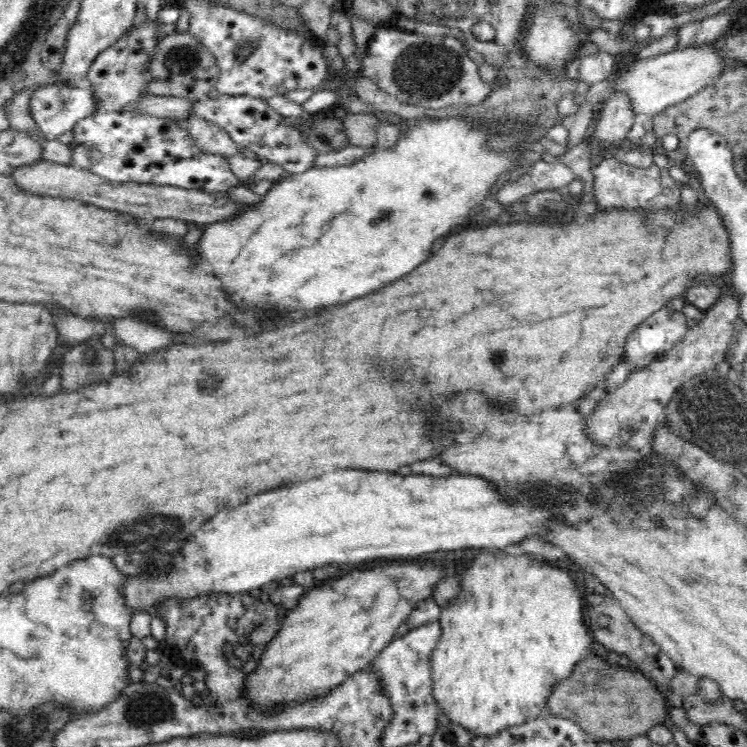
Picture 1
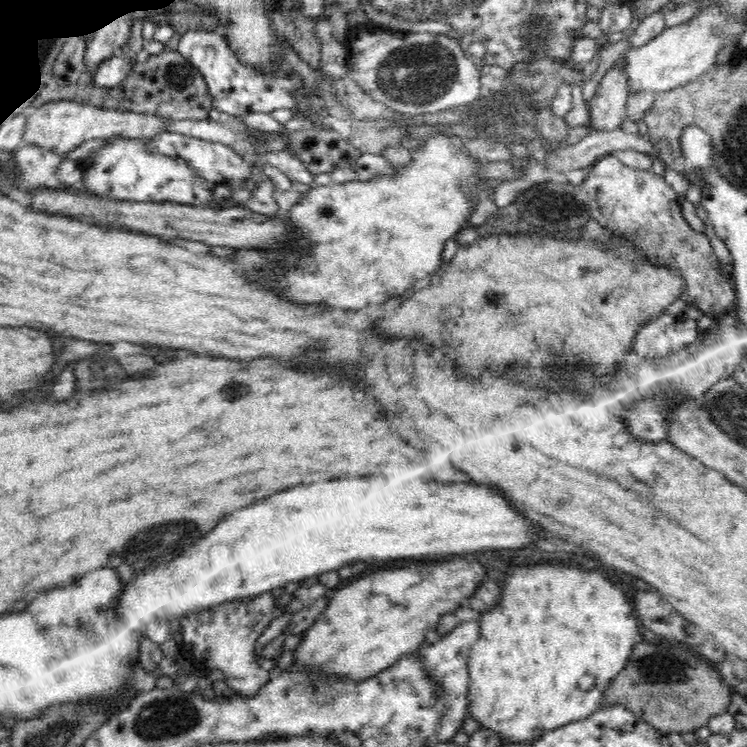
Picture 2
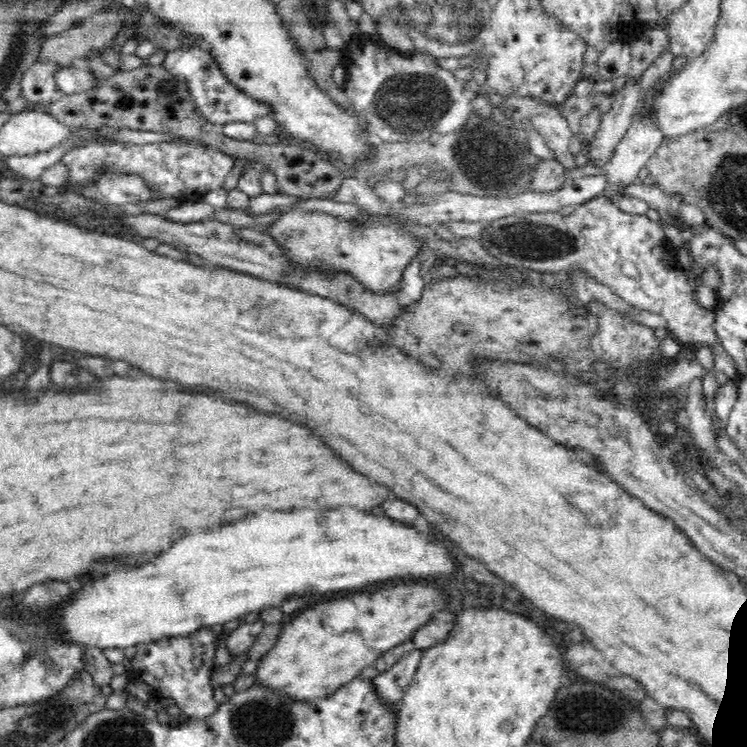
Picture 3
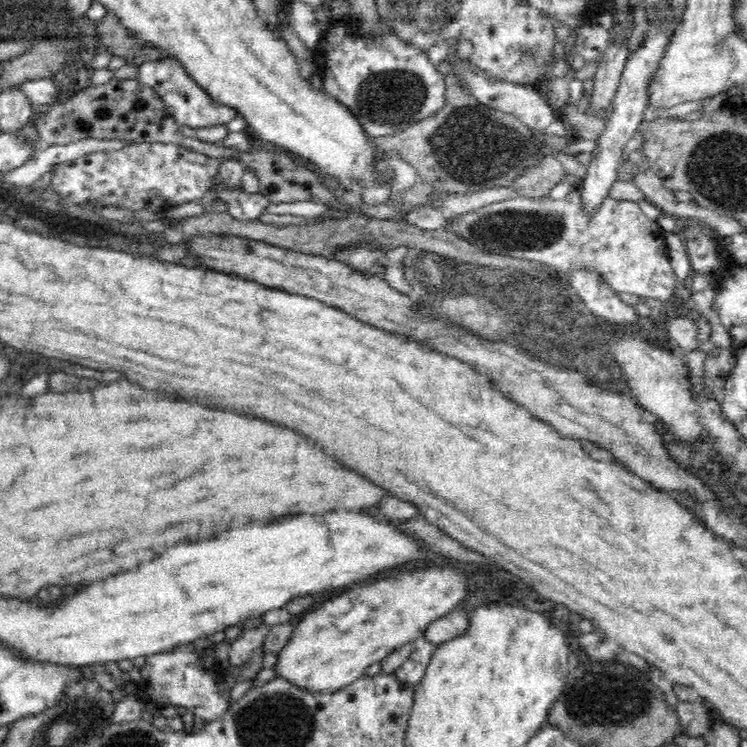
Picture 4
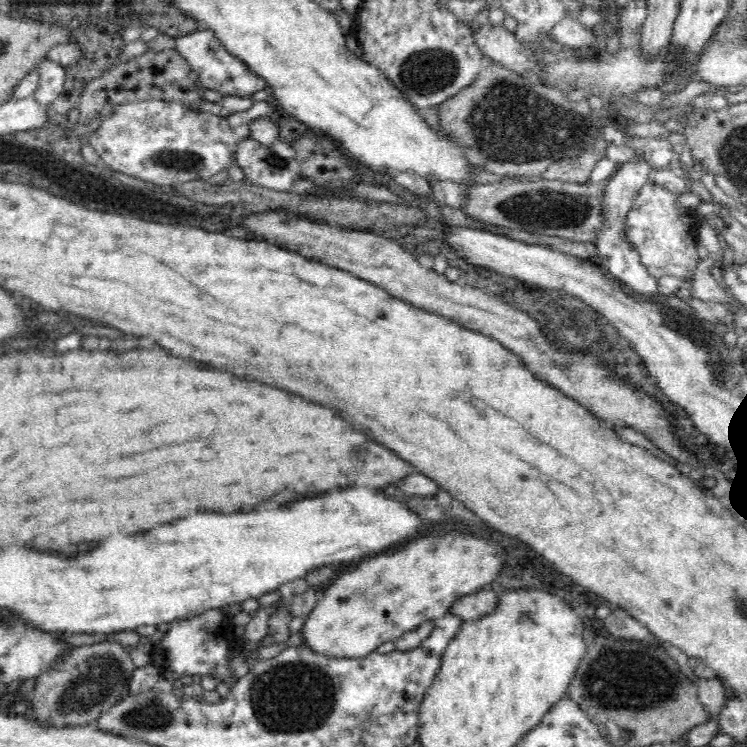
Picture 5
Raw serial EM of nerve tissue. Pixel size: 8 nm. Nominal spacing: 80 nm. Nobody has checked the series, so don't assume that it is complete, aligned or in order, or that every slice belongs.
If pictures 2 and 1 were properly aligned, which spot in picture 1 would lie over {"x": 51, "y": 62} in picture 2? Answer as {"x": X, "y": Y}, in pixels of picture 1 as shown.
{"x": 41, "y": 49}

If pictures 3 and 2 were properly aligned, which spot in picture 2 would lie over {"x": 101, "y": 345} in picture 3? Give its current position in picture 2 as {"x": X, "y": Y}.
{"x": 132, "y": 337}

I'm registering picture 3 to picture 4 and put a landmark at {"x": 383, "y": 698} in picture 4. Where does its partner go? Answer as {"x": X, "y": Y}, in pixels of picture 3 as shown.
{"x": 372, "y": 703}

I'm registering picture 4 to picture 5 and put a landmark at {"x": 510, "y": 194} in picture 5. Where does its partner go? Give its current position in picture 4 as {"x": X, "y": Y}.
{"x": 477, "y": 217}

